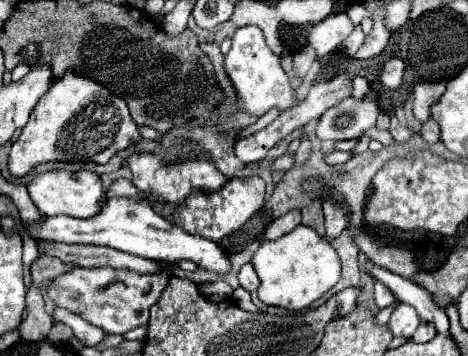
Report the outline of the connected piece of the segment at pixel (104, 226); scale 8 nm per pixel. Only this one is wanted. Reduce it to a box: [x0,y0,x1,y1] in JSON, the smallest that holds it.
[26,198,230,276]

